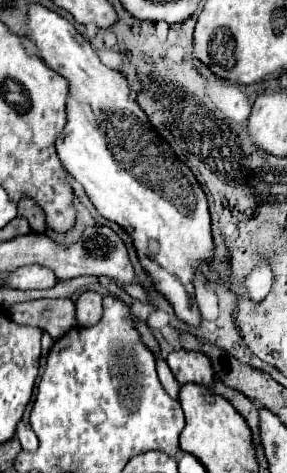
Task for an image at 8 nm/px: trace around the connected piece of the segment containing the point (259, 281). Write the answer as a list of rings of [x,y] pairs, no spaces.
[[[259,265],[251,271],[251,275],[247,277],[245,281],[245,287],[247,287],[247,293],[253,301],[261,301],[265,299],[265,295],[269,293],[269,287],[271,287],[271,269],[269,265]]]

